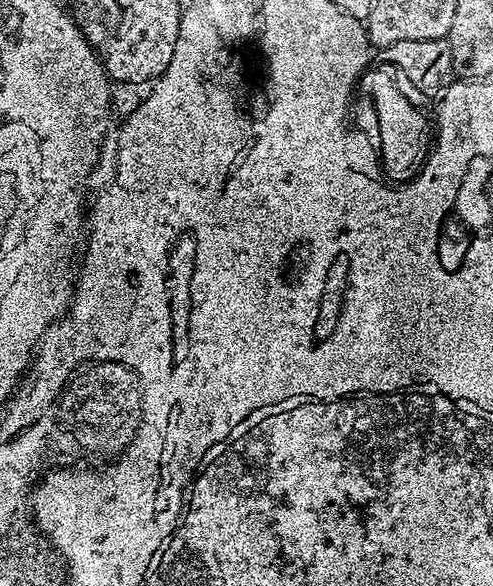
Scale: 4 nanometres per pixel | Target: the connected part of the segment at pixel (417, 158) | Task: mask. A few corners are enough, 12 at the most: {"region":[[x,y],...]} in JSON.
{"region":[[366,69],[359,88],[379,120],[382,169],[405,180],[424,165],[431,134],[398,73]]}

